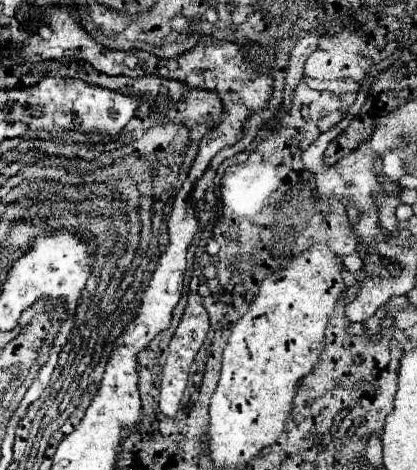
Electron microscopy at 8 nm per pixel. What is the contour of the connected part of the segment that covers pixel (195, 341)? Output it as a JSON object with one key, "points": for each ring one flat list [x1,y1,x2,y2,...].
{"points":[[193,271,191,273,191,283,189,283,189,299,187,299,187,307,183,311,183,317,175,329,175,335,169,343,169,359,163,367,163,379,161,379,161,395,159,395,159,409,165,417,175,417,179,411,179,403,187,385,187,375,189,375,189,367,197,355,197,351,201,349,207,329,209,329,209,317,207,311,203,307,203,299,197,293,197,285,199,285,199,275,201,271]]}

